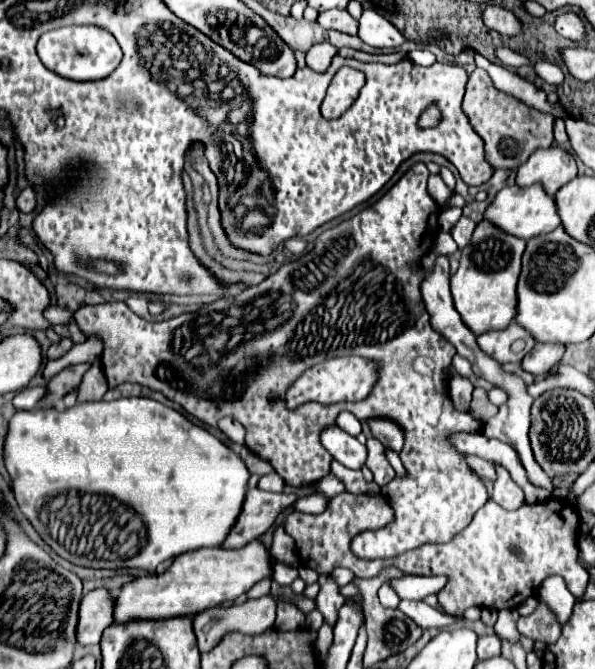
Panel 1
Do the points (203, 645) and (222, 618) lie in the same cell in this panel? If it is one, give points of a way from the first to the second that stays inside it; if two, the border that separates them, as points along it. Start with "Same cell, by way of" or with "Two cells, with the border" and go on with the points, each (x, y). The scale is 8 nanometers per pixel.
Same cell, by way of (207, 645)

